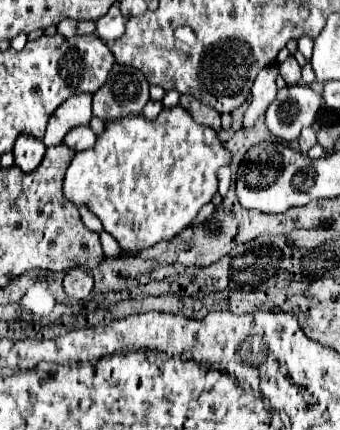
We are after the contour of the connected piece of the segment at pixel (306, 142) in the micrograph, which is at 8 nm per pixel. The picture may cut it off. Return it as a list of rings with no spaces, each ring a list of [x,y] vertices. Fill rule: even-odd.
[[[306,127],[306,129],[300,133],[298,143],[300,143],[300,151],[302,151],[302,155],[306,155],[306,153],[316,145],[316,131],[314,131],[312,127]]]

